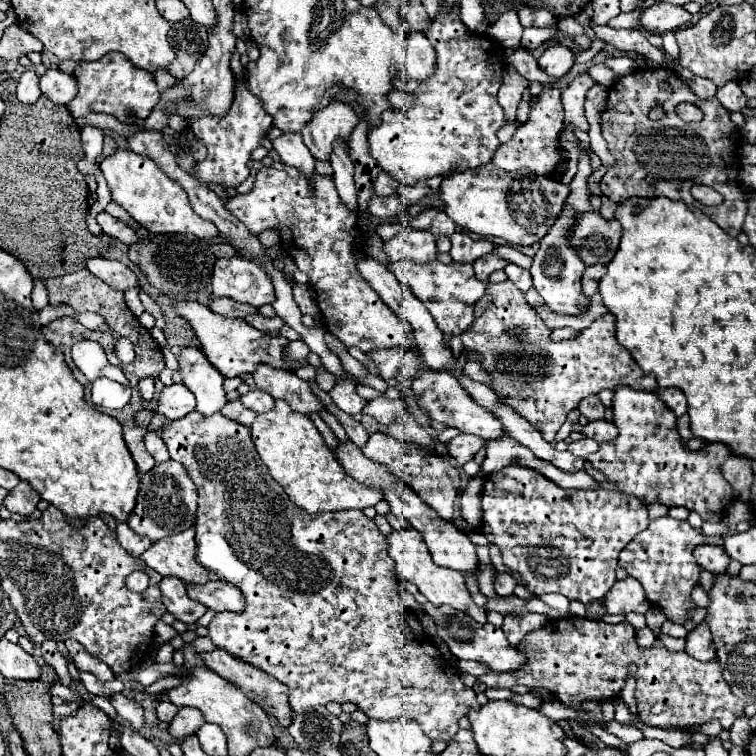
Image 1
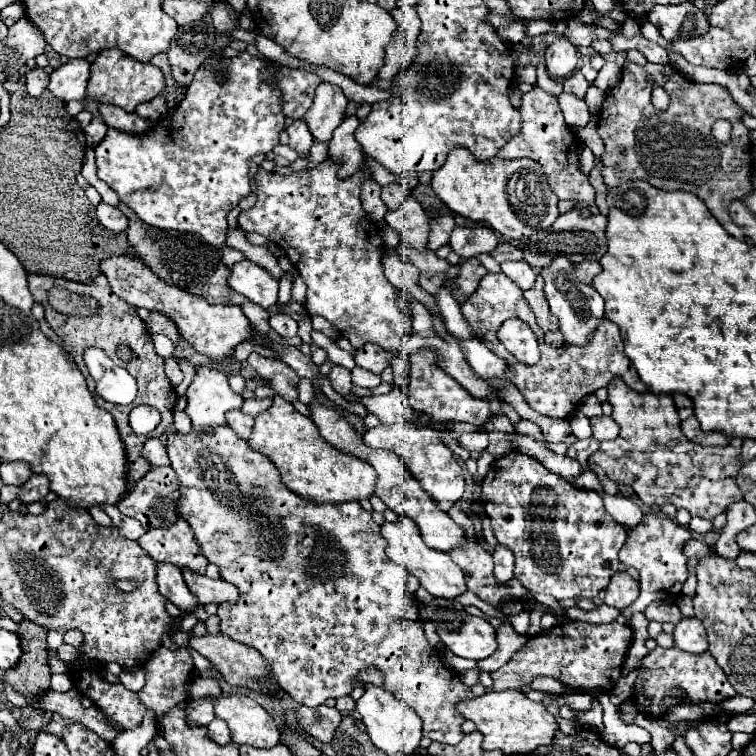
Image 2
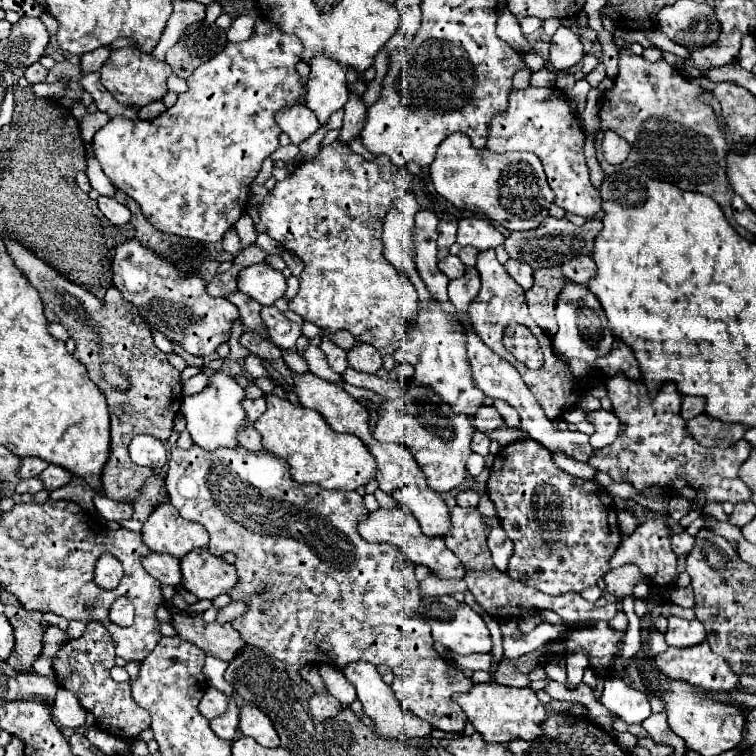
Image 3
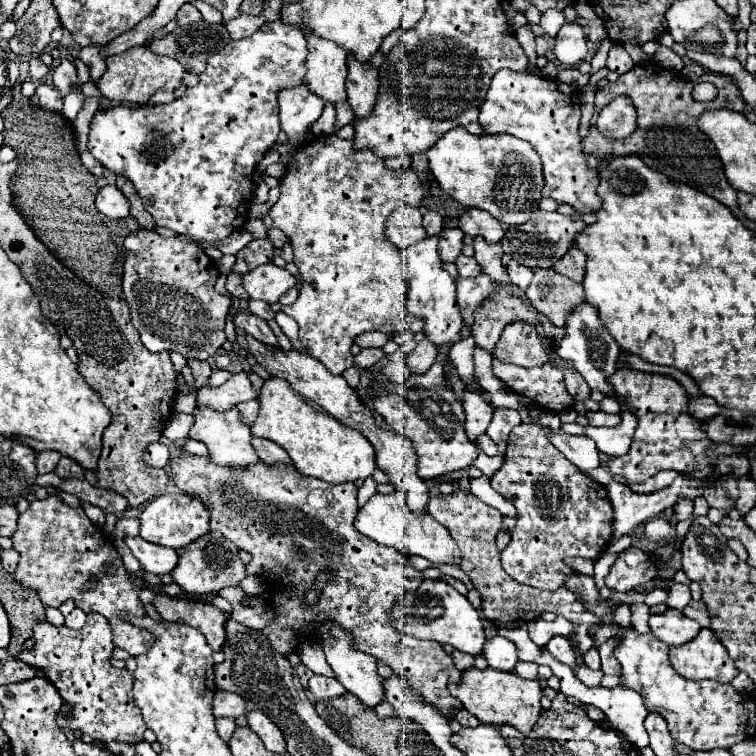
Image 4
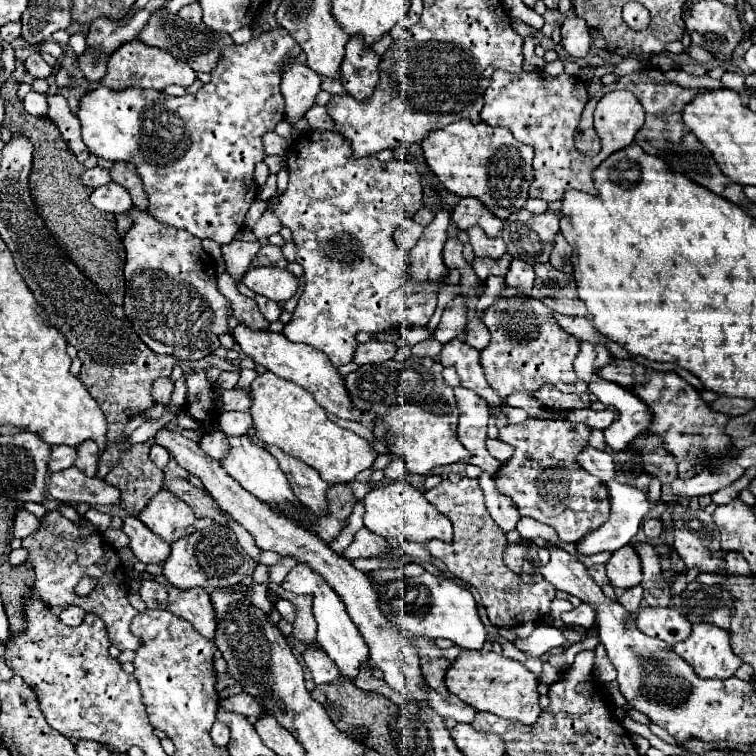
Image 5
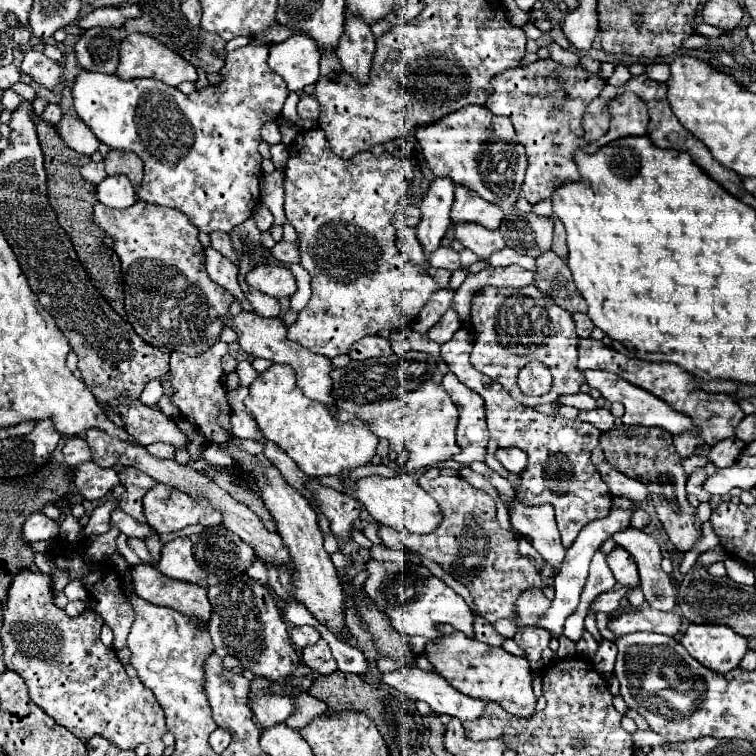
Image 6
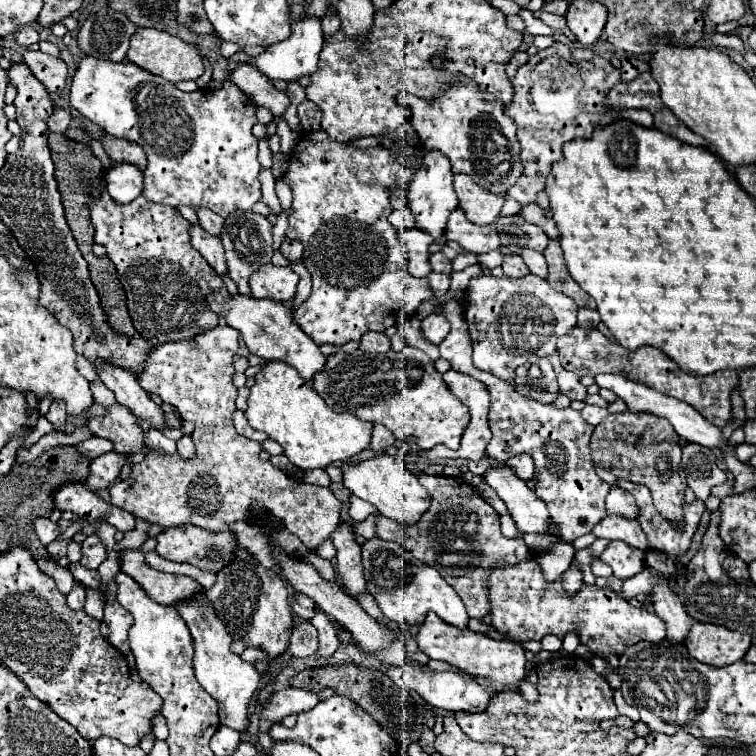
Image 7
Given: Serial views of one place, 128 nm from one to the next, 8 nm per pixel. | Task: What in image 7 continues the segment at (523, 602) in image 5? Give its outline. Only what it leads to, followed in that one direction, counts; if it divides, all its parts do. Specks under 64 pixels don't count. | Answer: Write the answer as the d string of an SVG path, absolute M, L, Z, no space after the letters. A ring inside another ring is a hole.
M436 476L436 486L432 486L432 506L430 506L428 514L424 514L420 524L404 526L404 524L398 524L396 520L390 520L386 516L378 516L376 536L380 540L390 540L390 542L400 544L408 552L412 552L414 558L418 558L420 562L430 564L432 568L436 568L444 576L444 580L458 592L458 596L464 600L464 606L466 606L468 614L474 616L474 618L484 618L484 616L490 614L488 576L492 574L492 568L498 568L500 564L512 566L512 564L518 564L520 560L532 558L532 552L524 544L522 538L506 538L500 532L498 512L480 496L480 492L474 486L464 482L464 488L462 488L460 482L456 482L452 478L444 478L444 476ZM466 530L474 530L474 536L466 536L464 534Z

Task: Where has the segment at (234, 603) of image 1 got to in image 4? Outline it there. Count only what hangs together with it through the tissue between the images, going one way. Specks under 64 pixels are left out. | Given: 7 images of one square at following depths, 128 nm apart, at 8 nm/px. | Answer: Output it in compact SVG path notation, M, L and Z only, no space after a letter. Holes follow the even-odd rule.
M210 534L198 538L194 544L188 544L186 548L180 548L178 556L180 560L172 570L172 578L186 594L192 594L192 596L220 592L226 586L240 584L246 576L244 562L238 558L238 548L228 540L214 540L210 544Z

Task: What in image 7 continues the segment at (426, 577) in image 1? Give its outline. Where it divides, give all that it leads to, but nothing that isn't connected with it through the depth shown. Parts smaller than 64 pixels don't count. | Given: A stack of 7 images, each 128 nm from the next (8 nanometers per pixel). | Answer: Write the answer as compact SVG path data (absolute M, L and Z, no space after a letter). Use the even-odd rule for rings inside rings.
M382 454L372 460L344 466L344 486L358 498L376 506L382 516L398 520L400 524L416 524L430 508L430 494L418 482L418 476L410 472L406 466L400 466L394 456Z

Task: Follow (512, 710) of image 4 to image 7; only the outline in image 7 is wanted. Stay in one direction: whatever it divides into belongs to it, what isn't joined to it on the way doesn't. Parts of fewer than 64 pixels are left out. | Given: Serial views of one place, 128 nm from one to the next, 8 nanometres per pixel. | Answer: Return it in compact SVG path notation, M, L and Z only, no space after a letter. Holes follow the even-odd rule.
M430 612L426 616L426 622L420 626L416 640L418 640L418 648L428 658L442 660L442 662L446 662L446 664L450 664L474 678L478 678L478 676L488 678L496 692L518 690L518 684L526 676L526 658L524 658L522 646L508 642L508 640L504 640L504 642L492 640L490 636L472 632L472 630L460 630L456 626L444 624L444 620L440 620L434 612Z

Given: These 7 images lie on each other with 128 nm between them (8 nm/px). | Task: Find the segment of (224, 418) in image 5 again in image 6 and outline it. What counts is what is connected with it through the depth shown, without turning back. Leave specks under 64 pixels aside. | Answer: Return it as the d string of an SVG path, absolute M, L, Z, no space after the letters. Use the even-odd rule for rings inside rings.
M232 412L230 424L232 424L232 434L238 438L250 438L250 440L260 438L256 422L252 420L252 416L248 412Z

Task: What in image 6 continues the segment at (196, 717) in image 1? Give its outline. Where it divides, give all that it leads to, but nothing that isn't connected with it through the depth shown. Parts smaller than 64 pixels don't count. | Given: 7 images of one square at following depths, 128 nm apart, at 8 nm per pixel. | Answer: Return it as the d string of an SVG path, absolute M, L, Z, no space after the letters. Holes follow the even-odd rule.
M252 694L248 698L248 708L254 712L256 722L262 724L262 728L270 728L272 724L284 722L294 712L294 702L288 696L272 696Z

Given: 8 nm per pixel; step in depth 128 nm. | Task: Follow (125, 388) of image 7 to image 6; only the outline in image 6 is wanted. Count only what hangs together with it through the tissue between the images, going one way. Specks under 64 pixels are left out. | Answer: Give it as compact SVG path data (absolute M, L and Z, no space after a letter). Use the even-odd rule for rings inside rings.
M120 400L120 416L124 420L124 428L134 436L142 446L154 444L154 442L166 442L172 444L174 450L186 448L188 438L180 432L176 422L168 418L166 414L152 410L150 406L144 406L138 400Z

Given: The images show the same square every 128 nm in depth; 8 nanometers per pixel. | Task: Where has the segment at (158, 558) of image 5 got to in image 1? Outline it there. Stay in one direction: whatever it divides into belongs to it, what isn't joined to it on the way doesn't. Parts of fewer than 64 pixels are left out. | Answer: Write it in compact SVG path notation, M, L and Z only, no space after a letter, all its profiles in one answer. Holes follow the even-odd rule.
M135 571L126 578L127 587L135 592L143 592L149 586L149 578L145 572ZM174 576L162 578L160 590L162 590L162 602L166 610L180 622L194 624L206 612L202 604L196 604L194 600L188 598L186 584L182 580L176 580Z

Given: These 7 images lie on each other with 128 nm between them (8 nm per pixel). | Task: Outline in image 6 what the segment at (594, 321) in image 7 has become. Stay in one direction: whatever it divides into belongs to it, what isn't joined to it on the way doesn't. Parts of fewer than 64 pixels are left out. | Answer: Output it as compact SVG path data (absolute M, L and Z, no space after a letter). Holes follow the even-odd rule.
M580 312L574 314L574 322L576 322L576 334L580 338L588 338L592 334L594 324L592 324L592 320L586 314L580 314Z

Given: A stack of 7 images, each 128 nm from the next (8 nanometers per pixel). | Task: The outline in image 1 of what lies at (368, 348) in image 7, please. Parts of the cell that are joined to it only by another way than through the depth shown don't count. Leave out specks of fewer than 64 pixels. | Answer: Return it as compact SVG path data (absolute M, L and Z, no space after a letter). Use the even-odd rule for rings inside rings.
M396 346L396 348L390 348L390 350L376 350L376 352L370 352L368 356L374 360L374 364L378 366L380 370L380 376L384 380L390 380L394 378L396 370L398 370L398 364L404 356L406 348L404 346Z

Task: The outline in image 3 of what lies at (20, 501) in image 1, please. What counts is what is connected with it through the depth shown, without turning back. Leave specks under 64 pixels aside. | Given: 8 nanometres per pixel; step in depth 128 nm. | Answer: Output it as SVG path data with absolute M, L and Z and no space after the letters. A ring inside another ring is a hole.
M50 464L44 472L40 472L38 478L44 482L44 490L52 492L52 490L62 488L64 484L68 484L72 476L68 476L68 472L66 472L64 468L60 468L60 466L52 466L52 464Z

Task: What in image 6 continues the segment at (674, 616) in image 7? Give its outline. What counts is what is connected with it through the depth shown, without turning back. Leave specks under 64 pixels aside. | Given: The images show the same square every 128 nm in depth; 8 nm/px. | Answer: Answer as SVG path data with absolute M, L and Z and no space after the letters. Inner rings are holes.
M626 528L614 536L614 542L634 556L646 602L656 610L672 610L676 604L676 588L660 566L662 550L656 538L642 530Z

